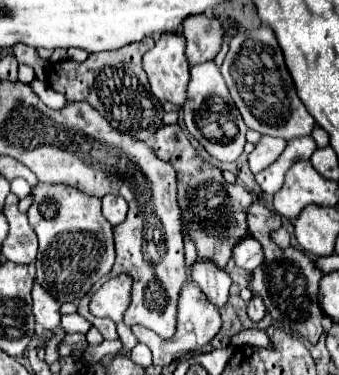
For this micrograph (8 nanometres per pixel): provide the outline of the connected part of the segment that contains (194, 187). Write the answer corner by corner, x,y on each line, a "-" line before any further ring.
179,125
159,127
153,151
177,171
177,205
185,223
185,237
195,243
199,257
207,257
219,269
225,269
235,245
251,235
247,229
247,209
253,203
251,193
237,183
227,183
221,169
203,161

